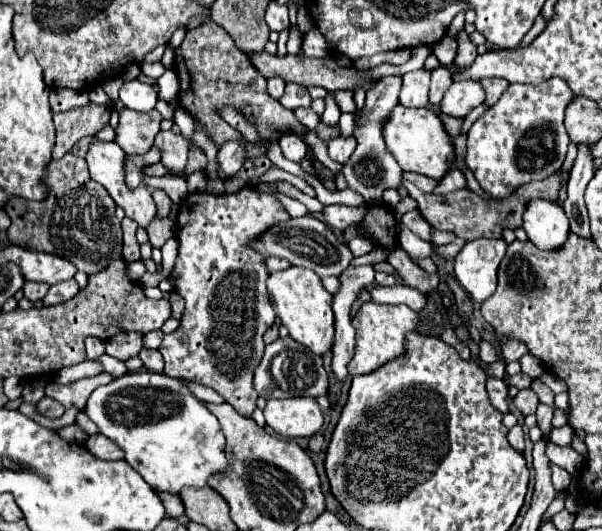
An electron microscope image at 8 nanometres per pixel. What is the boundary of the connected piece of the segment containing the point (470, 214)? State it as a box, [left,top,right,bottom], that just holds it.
[403,173,559,241]

